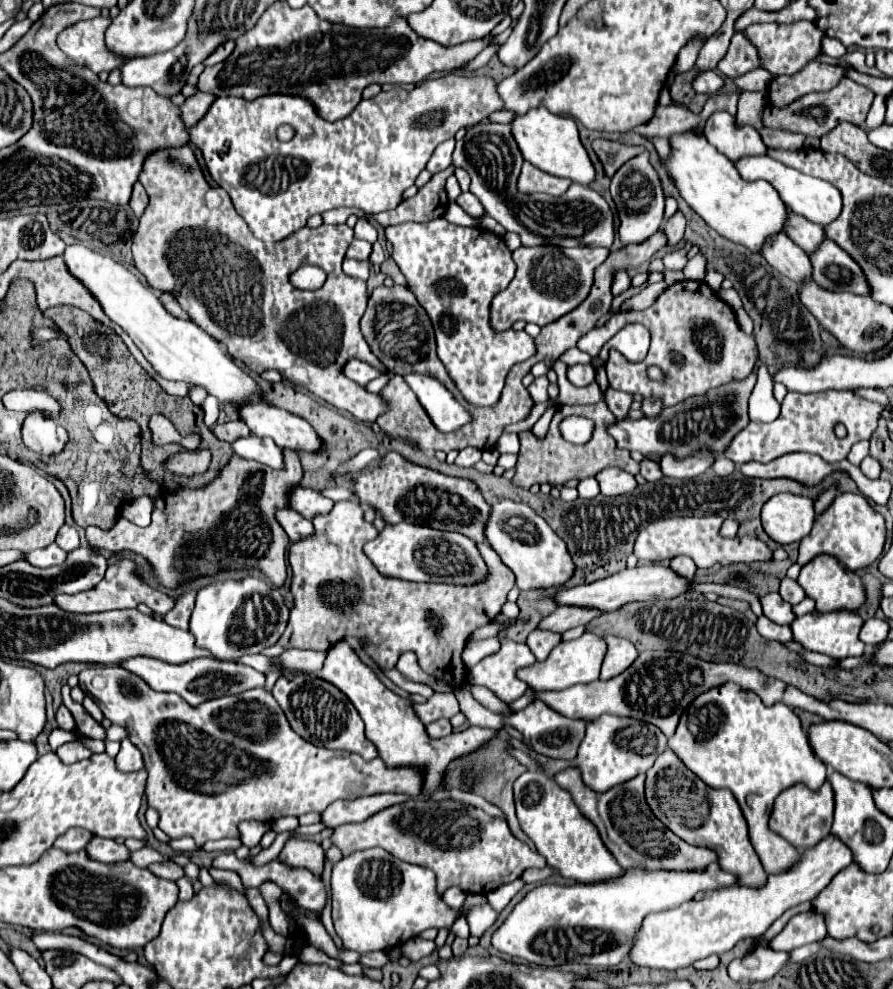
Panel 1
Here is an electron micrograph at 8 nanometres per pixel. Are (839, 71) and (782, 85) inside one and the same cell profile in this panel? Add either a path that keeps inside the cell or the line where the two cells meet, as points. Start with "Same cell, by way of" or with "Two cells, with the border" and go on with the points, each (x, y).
Same cell, by way of (811, 77)

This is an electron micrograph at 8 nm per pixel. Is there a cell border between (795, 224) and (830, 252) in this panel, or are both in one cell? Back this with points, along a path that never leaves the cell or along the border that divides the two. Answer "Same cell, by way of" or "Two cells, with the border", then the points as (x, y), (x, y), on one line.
Two cells, with the border (810, 255), (814, 254), (819, 249), (819, 246), (821, 246), (821, 244), (826, 240), (826, 238)

